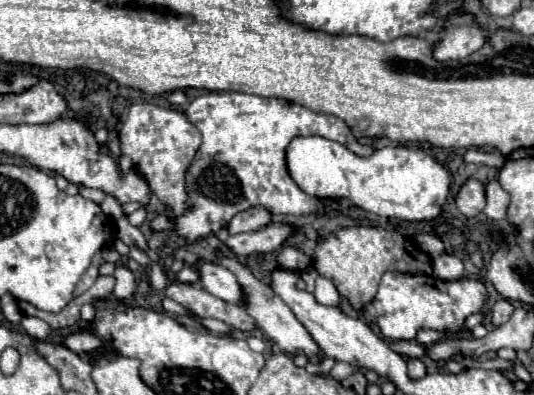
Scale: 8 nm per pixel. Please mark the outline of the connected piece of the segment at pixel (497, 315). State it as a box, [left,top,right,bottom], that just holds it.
[492,298,514,326]

